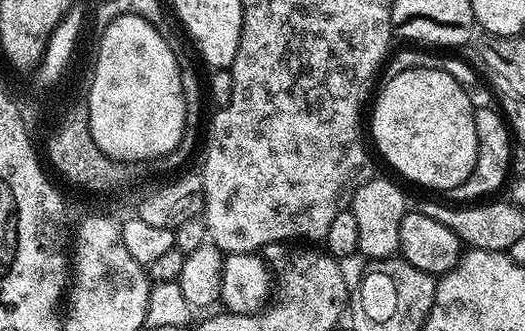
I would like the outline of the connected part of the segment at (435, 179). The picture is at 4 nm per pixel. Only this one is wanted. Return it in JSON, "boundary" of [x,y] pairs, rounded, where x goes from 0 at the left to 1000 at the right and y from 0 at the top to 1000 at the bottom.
{"boundary":[[[762,208],[731,257],[716,320],[709,329],[709,414],[724,462],[771,535],[815,571],[851,577],[872,565],[903,517],[910,465],[910,408],[903,396],[907,329],[893,272],[882,269],[850,215],[825,208]]]}

